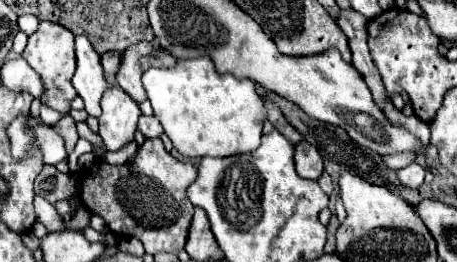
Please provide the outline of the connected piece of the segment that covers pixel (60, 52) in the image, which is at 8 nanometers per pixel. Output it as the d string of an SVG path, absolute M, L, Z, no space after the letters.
M40 21L38 29L28 37L28 45L26 45L22 57L30 63L30 67L42 77L42 81L46 85L46 95L42 97L42 103L60 111L60 113L68 113L70 111L70 101L76 97L76 91L70 83L70 79L74 75L74 69L76 69L74 35L66 27L60 27L58 23Z

